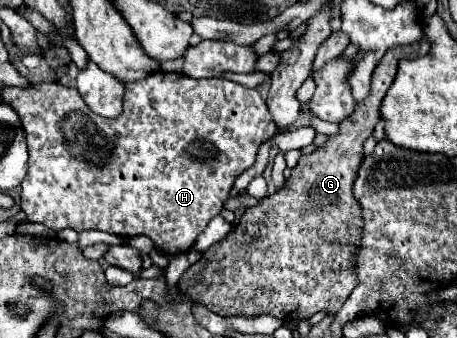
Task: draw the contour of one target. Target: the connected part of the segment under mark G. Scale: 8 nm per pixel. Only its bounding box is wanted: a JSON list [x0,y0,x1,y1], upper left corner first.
[179,37,429,321]

